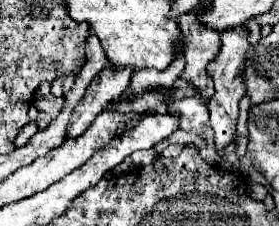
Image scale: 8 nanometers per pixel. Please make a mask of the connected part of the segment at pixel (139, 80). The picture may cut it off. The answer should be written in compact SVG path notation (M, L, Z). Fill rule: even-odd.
M174 59L174 63L166 71L154 71L154 69L134 71L132 83L130 83L126 95L130 95L130 91L146 91L146 89L154 89L154 87L172 87L172 83L180 77L180 73L182 73L182 59Z

